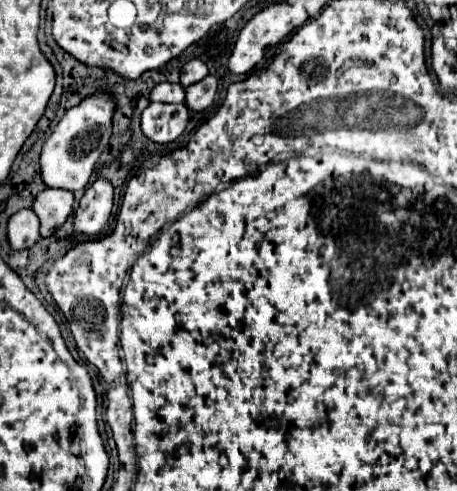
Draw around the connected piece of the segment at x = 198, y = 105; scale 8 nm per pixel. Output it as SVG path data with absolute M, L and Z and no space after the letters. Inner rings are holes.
M206 75L202 81L198 81L192 87L186 87L186 105L192 111L204 111L212 105L214 95L216 95L216 77L214 75Z

